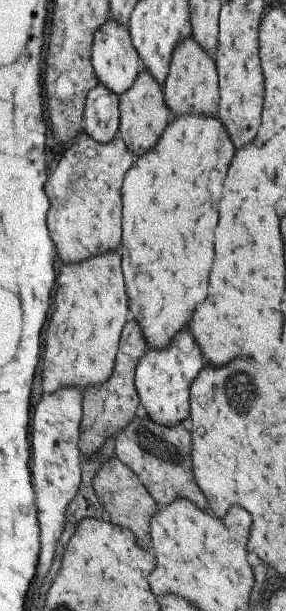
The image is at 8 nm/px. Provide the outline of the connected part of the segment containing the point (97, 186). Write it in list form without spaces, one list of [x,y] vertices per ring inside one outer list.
[[[80,133],[54,170],[50,172],[44,192],[50,208],[46,216],[48,234],[54,240],[58,258],[64,264],[82,262],[96,254],[116,250],[120,244],[120,182],[124,172],[134,164],[134,156],[116,135],[110,144],[100,144]]]

